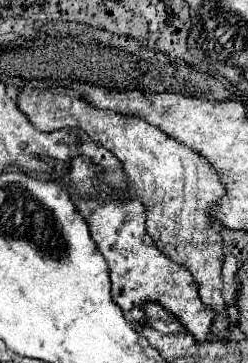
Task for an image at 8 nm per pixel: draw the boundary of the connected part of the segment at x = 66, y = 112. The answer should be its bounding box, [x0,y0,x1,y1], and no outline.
[17,89,229,339]

